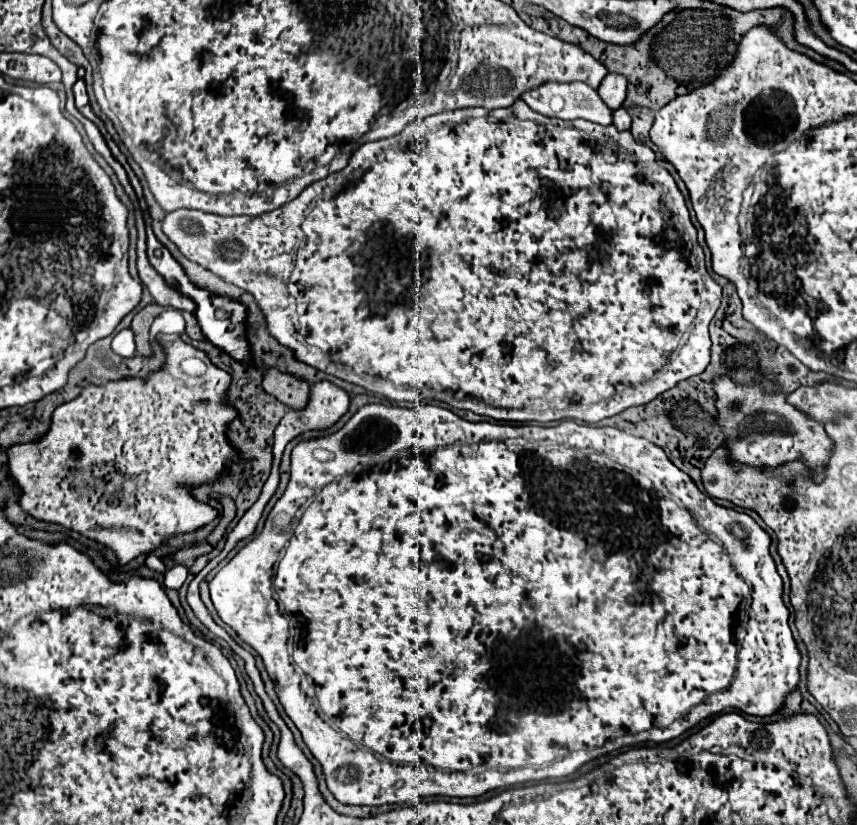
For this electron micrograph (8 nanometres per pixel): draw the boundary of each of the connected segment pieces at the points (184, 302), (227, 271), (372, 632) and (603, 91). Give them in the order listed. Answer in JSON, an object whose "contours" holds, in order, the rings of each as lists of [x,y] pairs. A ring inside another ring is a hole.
{"contours":[[[[140,236],[140,240],[138,240],[138,274],[140,274],[142,284],[150,290],[156,304],[170,306],[170,308],[176,308],[176,310],[196,312],[196,302],[192,298],[184,296],[182,292],[178,292],[176,288],[168,286],[166,280],[150,266],[148,256],[146,256],[146,240],[144,240],[144,236]]],[[[522,100],[498,110],[462,108],[446,110],[430,118],[416,118],[396,136],[362,144],[354,156],[350,156],[344,170],[308,186],[302,196],[272,212],[252,218],[218,216],[180,208],[166,214],[162,230],[188,260],[250,292],[266,316],[268,332],[282,346],[290,348],[296,360],[350,384],[362,386],[369,393],[378,394],[393,403],[424,404],[436,400],[452,408],[472,410],[480,416],[520,424],[554,422],[562,418],[594,424],[620,414],[630,406],[648,404],[678,382],[702,374],[710,362],[708,324],[720,308],[722,298],[720,284],[706,270],[704,252],[698,244],[696,228],[690,220],[684,196],[670,172],[646,144],[636,142],[630,132],[618,132],[614,126],[600,126],[586,120],[568,122],[548,118],[528,108]],[[550,184],[556,188],[552,198],[554,206],[548,208],[548,204],[544,204],[538,212],[530,212],[530,202],[538,196],[542,186]],[[302,234],[306,236],[306,246],[298,252]],[[290,286],[302,286],[302,294],[292,294]]],[[[366,404],[366,406],[362,406],[362,408],[360,408],[360,410],[358,410],[358,412],[356,412],[356,414],[354,414],[354,416],[352,416],[352,418],[350,418],[350,420],[348,420],[348,422],[346,422],[346,426],[344,426],[344,428],[342,428],[342,430],[338,430],[338,432],[336,432],[336,434],[330,434],[330,436],[324,436],[324,438],[316,438],[316,440],[306,440],[306,442],[300,442],[300,444],[298,444],[298,446],[296,446],[296,448],[294,448],[294,450],[292,450],[292,472],[290,472],[290,482],[288,482],[288,486],[286,486],[286,492],[284,492],[284,494],[282,494],[282,498],[280,498],[280,500],[278,500],[278,502],[276,502],[276,504],[274,504],[274,508],[272,508],[272,510],[270,510],[270,514],[268,514],[268,518],[266,518],[266,524],[264,524],[264,530],[262,530],[262,532],[260,532],[260,534],[258,534],[258,536],[256,536],[256,540],[250,540],[250,542],[248,542],[248,544],[246,544],[246,546],[244,546],[244,548],[240,548],[240,550],[238,550],[238,554],[236,554],[236,556],[234,556],[234,558],[232,558],[232,560],[230,560],[230,562],[228,562],[228,564],[226,564],[226,566],[224,566],[224,568],[222,568],[222,570],[220,570],[220,572],[218,572],[218,574],[216,574],[216,576],[214,576],[214,578],[212,578],[212,582],[210,582],[210,596],[212,596],[212,602],[214,602],[214,606],[216,606],[216,610],[218,610],[218,614],[220,614],[220,618],[222,618],[222,620],[224,620],[224,622],[226,622],[226,624],[228,624],[228,626],[232,626],[232,628],[234,628],[234,630],[236,630],[236,634],[238,634],[238,636],[240,636],[240,638],[242,638],[242,640],[244,640],[244,642],[246,642],[246,644],[250,644],[250,646],[252,646],[252,648],[254,648],[254,650],[256,650],[256,652],[258,652],[258,654],[260,654],[260,656],[262,656],[262,660],[264,660],[264,666],[266,666],[266,670],[268,670],[268,674],[270,674],[270,678],[272,678],[272,680],[274,680],[274,684],[276,684],[276,692],[278,692],[278,698],[280,698],[280,702],[282,702],[282,706],[284,706],[284,710],[286,710],[286,714],[288,714],[288,716],[290,716],[290,720],[292,720],[292,722],[294,722],[294,724],[296,724],[296,726],[298,726],[298,730],[300,730],[300,732],[302,732],[302,738],[304,738],[304,742],[306,742],[306,746],[308,746],[308,748],[310,748],[310,752],[312,752],[312,754],[314,754],[314,758],[316,758],[316,760],[318,760],[318,762],[320,762],[320,764],[322,764],[322,770],[324,770],[324,776],[326,776],[326,784],[328,784],[328,788],[330,788],[330,792],[332,792],[332,794],[334,794],[334,796],[336,796],[336,800],[338,800],[338,802],[342,802],[342,804],[356,804],[356,806],[382,806],[382,804],[400,804],[400,805],[416,805],[416,804],[418,804],[418,803],[420,803],[420,802],[421,802],[421,801],[422,801],[422,799],[424,799],[424,798],[426,798],[426,797],[437,797],[437,796],[445,796],[445,797],[450,797],[450,798],[452,798],[452,797],[456,797],[456,798],[478,798],[478,797],[480,797],[480,796],[482,796],[482,794],[484,794],[484,792],[488,792],[488,790],[496,790],[496,788],[510,788],[510,786],[516,786],[516,784],[524,784],[524,782],[540,782],[540,780],[548,780],[548,778],[564,778],[564,776],[570,776],[570,774],[574,774],[574,772],[576,772],[576,770],[578,770],[578,768],[580,768],[580,766],[582,766],[582,764],[586,764],[586,762],[590,762],[590,760],[594,760],[594,758],[598,758],[598,756],[604,756],[604,754],[610,754],[610,752],[614,752],[614,750],[618,750],[618,748],[622,748],[622,746],[632,746],[632,744],[642,744],[642,742],[654,742],[654,744],[660,744],[660,742],[668,742],[668,740],[672,740],[672,738],[678,738],[678,736],[680,736],[680,734],[684,734],[684,732],[686,732],[686,730],[690,730],[690,728],[694,728],[694,726],[696,726],[696,724],[700,724],[700,722],[702,722],[702,720],[704,720],[704,718],[708,718],[708,716],[714,716],[714,714],[720,714],[720,712],[722,712],[722,710],[726,710],[726,708],[736,708],[736,710],[740,710],[740,712],[744,712],[744,714],[752,714],[752,716],[770,716],[770,714],[772,714],[772,712],[776,712],[776,710],[778,710],[778,708],[782,708],[782,704],[784,704],[784,694],[788,694],[788,692],[790,692],[790,690],[796,690],[796,684],[798,684],[798,680],[800,680],[800,676],[798,676],[798,666],[800,666],[800,652],[798,652],[798,648],[796,648],[796,642],[794,642],[794,636],[792,636],[792,632],[790,632],[790,626],[788,626],[788,614],[790,614],[790,612],[788,612],[788,608],[786,608],[786,606],[784,606],[784,602],[782,602],[782,578],[780,578],[780,576],[778,576],[778,572],[776,572],[776,564],[774,564],[774,560],[772,560],[772,556],[770,556],[770,536],[768,536],[768,534],[766,534],[766,532],[764,532],[764,530],[762,530],[762,528],[760,528],[760,526],[758,526],[758,524],[756,524],[756,522],[754,522],[754,520],[752,520],[752,518],[750,518],[750,516],[748,516],[748,514],[744,514],[744,512],[736,512],[736,510],[728,510],[728,508],[724,508],[724,506],[718,506],[718,504],[716,504],[716,502],[714,502],[714,500],[712,500],[712,498],[708,498],[708,496],[706,496],[706,494],[702,494],[702,492],[700,492],[700,490],[698,490],[698,488],[696,488],[696,484],[694,484],[694,482],[692,482],[692,480],[690,480],[690,476],[688,476],[688,474],[684,474],[684,472],[682,472],[682,470],[678,470],[678,468],[676,468],[676,466],[674,466],[674,464],[672,464],[672,462],[670,462],[670,460],[668,460],[668,456],[666,456],[666,454],[664,454],[664,450],[662,450],[662,448],[658,448],[658,446],[656,446],[656,444],[652,444],[652,442],[648,442],[648,440],[644,440],[644,438],[634,438],[634,436],[630,436],[630,434],[626,434],[626,432],[622,432],[622,430],[618,430],[618,428],[596,428],[596,426],[588,426],[588,424],[574,424],[574,422],[570,422],[570,424],[566,424],[566,422],[564,422],[564,424],[558,424],[558,426],[554,426],[554,428],[540,428],[540,426],[502,426],[502,424],[492,424],[492,422],[476,422],[476,424],[474,424],[474,422],[466,422],[466,420],[462,420],[462,418],[458,418],[458,416],[456,416],[456,414],[454,414],[454,412],[450,412],[450,410],[446,410],[446,408],[440,408],[440,406],[416,406],[416,408],[400,408],[400,406],[386,406],[386,404]],[[534,440],[538,440],[538,442],[540,442],[540,440],[542,440],[542,442],[544,442],[544,440],[548,440],[548,442],[552,442],[552,444],[560,444],[560,446],[566,446],[566,448],[568,448],[568,446],[570,446],[570,448],[572,448],[572,450],[574,450],[574,448],[586,448],[586,476],[584,476],[584,478],[580,478],[580,474],[578,474],[578,472],[576,472],[576,470],[572,470],[572,468],[564,468],[564,464],[558,464],[558,462],[554,462],[554,458],[552,458],[552,448],[546,448],[546,444],[536,444],[536,442],[534,442]],[[280,600],[282,600],[282,602],[284,602],[284,610],[286,610],[286,613],[285,613],[285,612],[284,612],[284,613],[281,613],[281,614],[282,614],[282,615],[284,615],[284,616],[285,616],[285,617],[286,617],[286,618],[287,618],[287,620],[286,620],[286,618],[284,618],[284,616],[278,616],[278,612],[280,612],[280,610],[278,610],[278,604],[279,604],[279,602],[281,602],[281,601],[280,601]],[[292,620],[294,620],[294,640],[292,640],[292,645],[287,645],[287,648],[286,648],[286,642],[288,642],[288,640],[289,640],[289,638],[290,638],[290,627],[291,627],[291,626],[292,626]]],[[[608,74],[604,84],[600,84],[600,88],[598,88],[598,94],[606,102],[606,106],[612,110],[616,110],[624,104],[626,92],[628,92],[628,80],[622,74]]]]}

